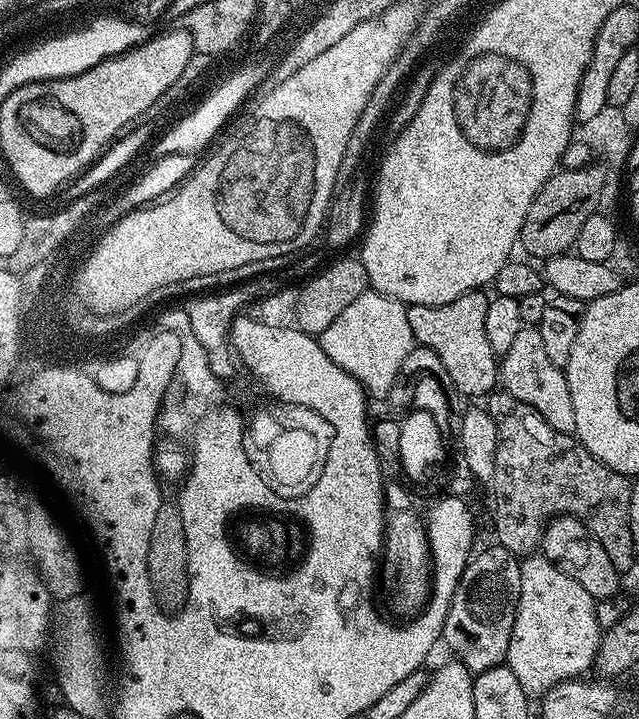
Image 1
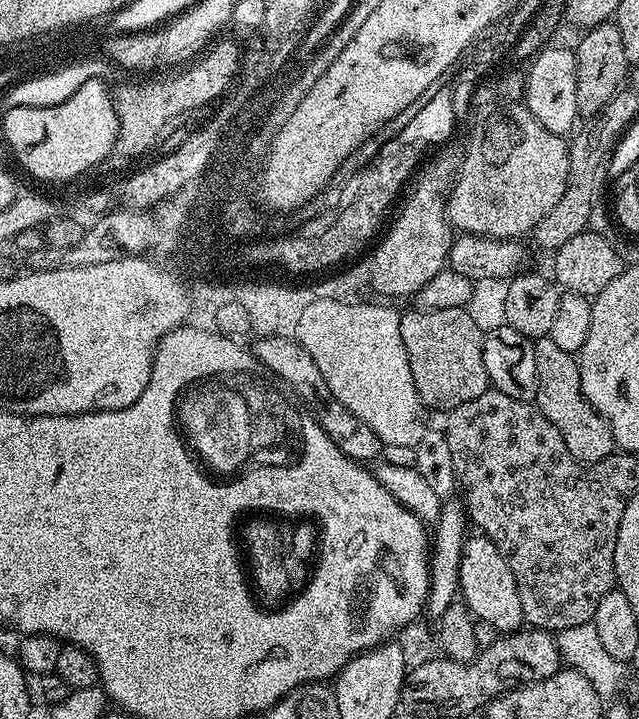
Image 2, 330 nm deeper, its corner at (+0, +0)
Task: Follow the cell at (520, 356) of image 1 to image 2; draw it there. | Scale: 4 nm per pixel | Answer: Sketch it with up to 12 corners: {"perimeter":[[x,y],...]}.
{"perimeter":[[534,343],[536,399],[581,464],[613,455],[612,431],[582,394],[580,365]]}

